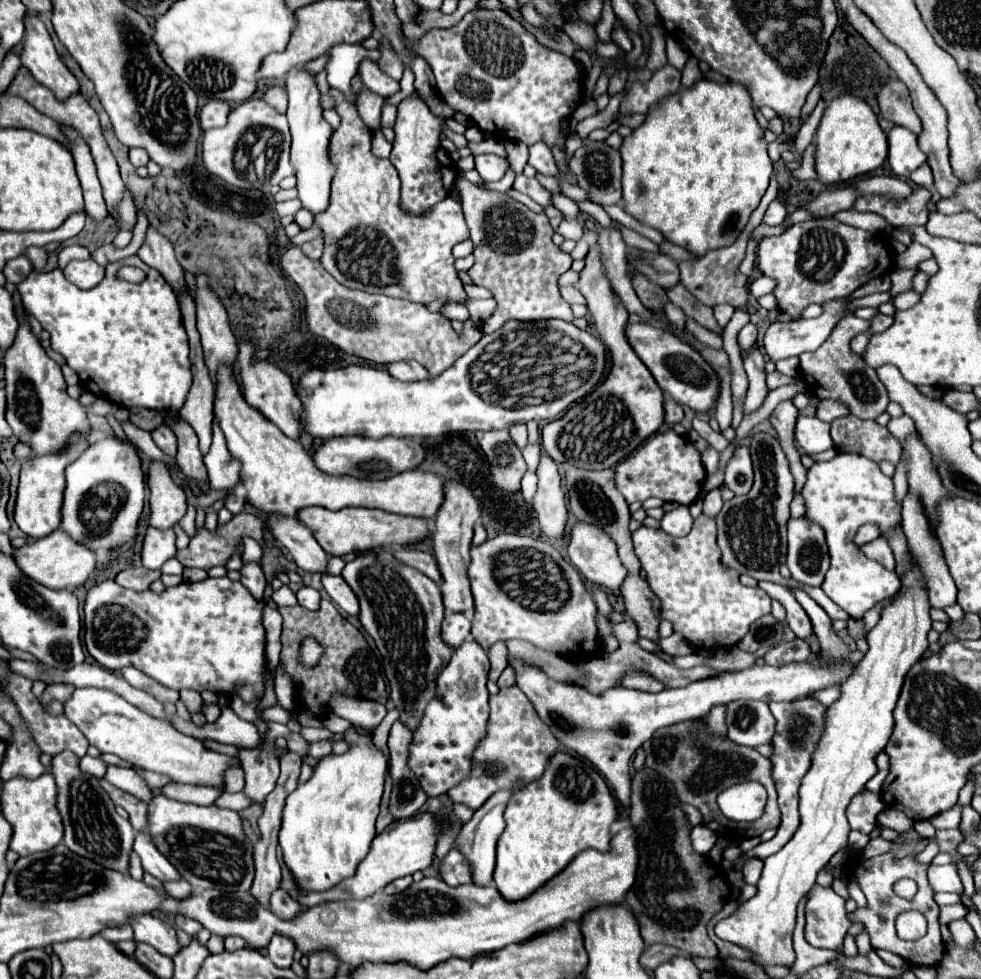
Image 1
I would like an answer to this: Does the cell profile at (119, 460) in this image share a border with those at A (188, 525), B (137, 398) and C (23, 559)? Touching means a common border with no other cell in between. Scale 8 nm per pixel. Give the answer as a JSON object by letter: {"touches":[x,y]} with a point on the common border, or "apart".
{"A":"apart","B":"apart","C":{"touches":[78,541]}}

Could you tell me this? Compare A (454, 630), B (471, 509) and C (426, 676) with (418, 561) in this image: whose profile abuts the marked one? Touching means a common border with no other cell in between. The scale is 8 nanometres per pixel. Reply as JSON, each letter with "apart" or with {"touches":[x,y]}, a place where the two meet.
{"A":"apart","B":{"touches":[438,569]},"C":{"touches":[414,568]}}

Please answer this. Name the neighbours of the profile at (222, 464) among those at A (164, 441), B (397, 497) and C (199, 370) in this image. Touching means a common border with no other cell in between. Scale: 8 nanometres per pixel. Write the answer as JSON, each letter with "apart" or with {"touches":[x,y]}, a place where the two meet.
{"A":"apart","B":{"touches":[228,447]},"C":{"touches":[211,436]}}

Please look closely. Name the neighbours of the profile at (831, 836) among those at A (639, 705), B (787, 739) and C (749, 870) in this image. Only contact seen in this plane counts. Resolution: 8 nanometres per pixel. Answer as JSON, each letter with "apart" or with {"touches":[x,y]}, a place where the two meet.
{"A":{"touches":[849,676]},"B":{"touches":[799,787]},"C":{"touches":[761,872]}}

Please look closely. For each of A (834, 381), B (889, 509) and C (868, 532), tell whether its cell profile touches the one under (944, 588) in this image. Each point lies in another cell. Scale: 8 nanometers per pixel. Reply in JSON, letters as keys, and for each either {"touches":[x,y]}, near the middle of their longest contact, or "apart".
{"A":"apart","B":{"touches":[901,514]},"C":"apart"}

